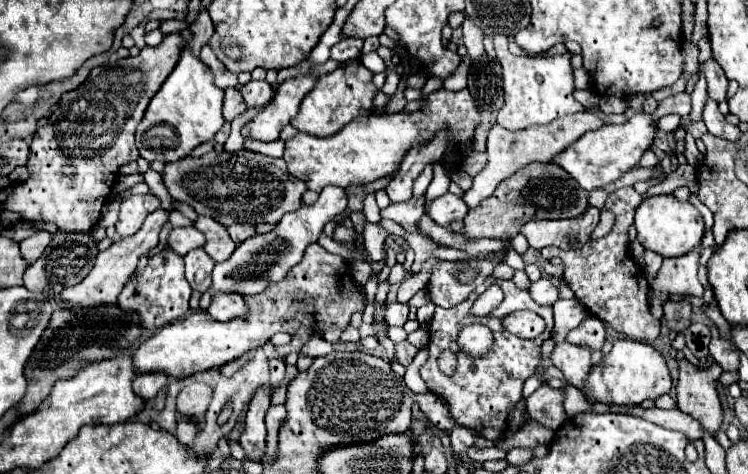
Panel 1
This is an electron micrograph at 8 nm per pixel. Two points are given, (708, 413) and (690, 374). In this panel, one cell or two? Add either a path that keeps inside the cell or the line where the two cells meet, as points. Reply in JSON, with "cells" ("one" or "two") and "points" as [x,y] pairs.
{"cells":"one","points":[[707,407]]}

